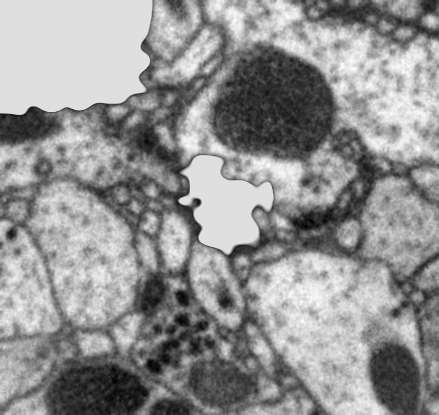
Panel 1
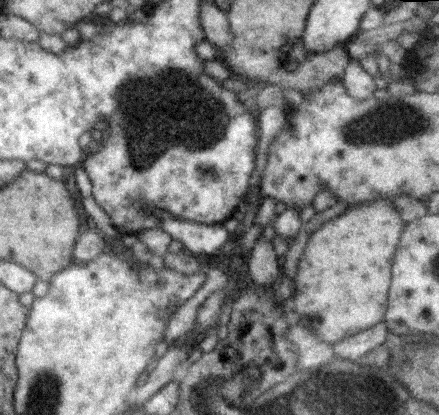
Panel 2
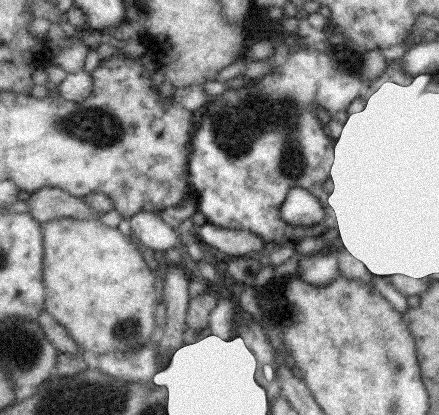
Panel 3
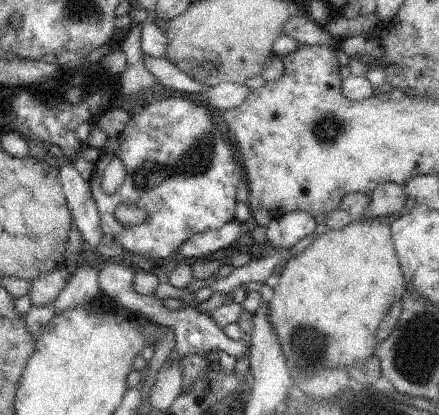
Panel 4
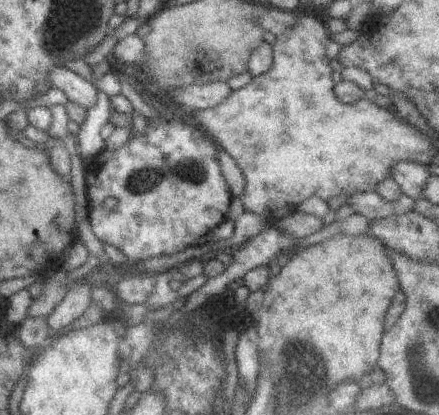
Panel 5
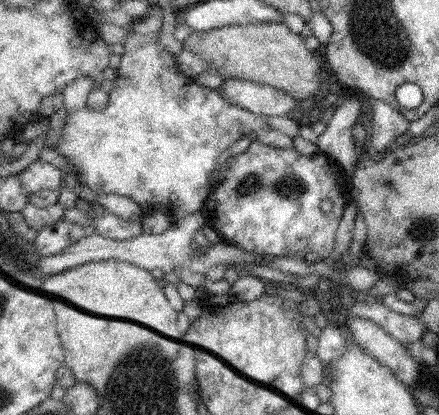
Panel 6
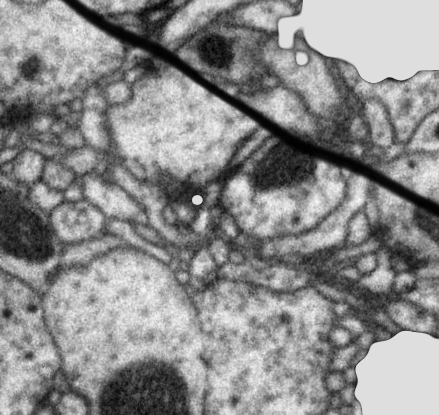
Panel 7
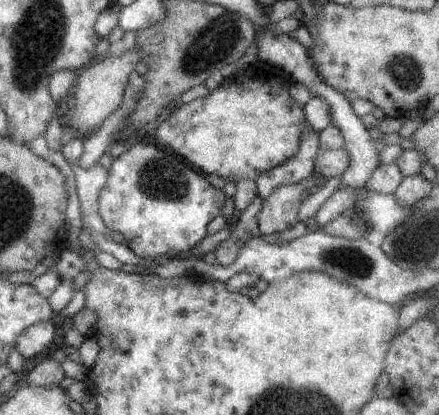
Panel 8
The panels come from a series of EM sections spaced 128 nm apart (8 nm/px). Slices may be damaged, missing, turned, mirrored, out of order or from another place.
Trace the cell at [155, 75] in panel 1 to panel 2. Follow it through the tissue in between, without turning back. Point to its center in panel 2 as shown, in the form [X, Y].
[215, 25]

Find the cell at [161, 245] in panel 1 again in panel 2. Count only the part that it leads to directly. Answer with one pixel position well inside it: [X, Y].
[263, 267]

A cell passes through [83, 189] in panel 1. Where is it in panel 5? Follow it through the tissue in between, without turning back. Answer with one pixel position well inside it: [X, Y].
[321, 319]

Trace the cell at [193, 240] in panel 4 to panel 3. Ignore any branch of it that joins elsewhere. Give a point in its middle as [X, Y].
[236, 244]

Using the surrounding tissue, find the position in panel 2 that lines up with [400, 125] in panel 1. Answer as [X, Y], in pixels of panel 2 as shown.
[38, 125]

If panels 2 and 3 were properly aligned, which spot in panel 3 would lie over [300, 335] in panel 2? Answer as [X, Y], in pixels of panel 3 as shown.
[138, 335]

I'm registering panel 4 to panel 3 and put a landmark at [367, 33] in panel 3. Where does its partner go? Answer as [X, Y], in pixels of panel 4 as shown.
[71, 33]

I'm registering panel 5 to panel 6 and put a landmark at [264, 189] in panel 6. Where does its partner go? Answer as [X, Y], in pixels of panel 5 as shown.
[171, 183]

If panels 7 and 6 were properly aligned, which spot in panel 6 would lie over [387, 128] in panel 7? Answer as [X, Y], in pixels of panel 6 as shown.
[392, 120]

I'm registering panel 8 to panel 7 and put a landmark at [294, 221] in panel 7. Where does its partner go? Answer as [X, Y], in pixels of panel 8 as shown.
[150, 230]

